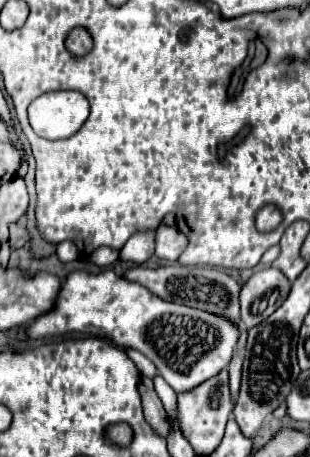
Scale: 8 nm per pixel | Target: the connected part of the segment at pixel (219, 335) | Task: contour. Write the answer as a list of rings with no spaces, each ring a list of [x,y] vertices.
[[[111,269],[97,275],[73,271],[65,279],[53,313],[45,313],[29,327],[31,337],[69,331],[95,335],[101,339],[105,337],[123,349],[133,347],[141,351],[157,365],[159,375],[175,389],[175,393],[191,391],[225,369],[239,337],[239,327],[231,325],[231,321],[223,321],[223,317],[215,317],[199,309],[163,301],[147,287],[119,277]]]

